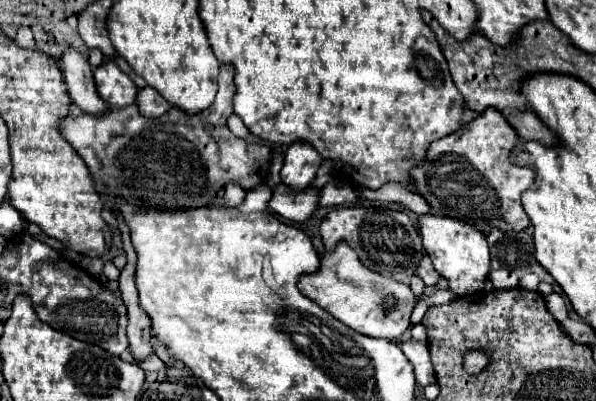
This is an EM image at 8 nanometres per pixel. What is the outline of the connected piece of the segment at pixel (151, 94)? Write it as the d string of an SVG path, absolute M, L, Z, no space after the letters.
M145 87L137 93L137 107L145 117L161 117L171 109L171 105L153 87Z

